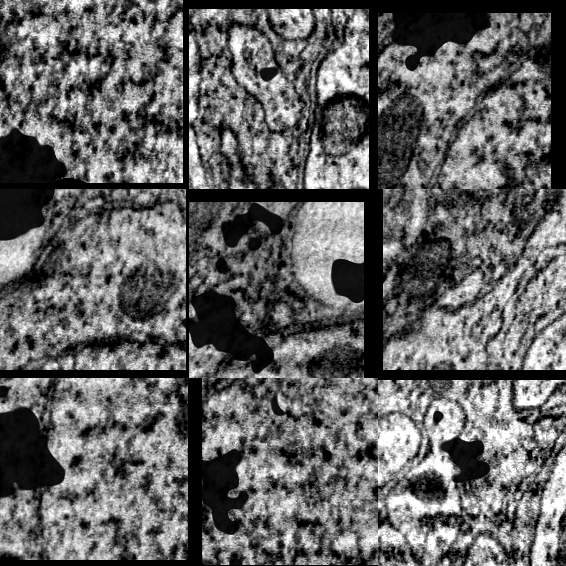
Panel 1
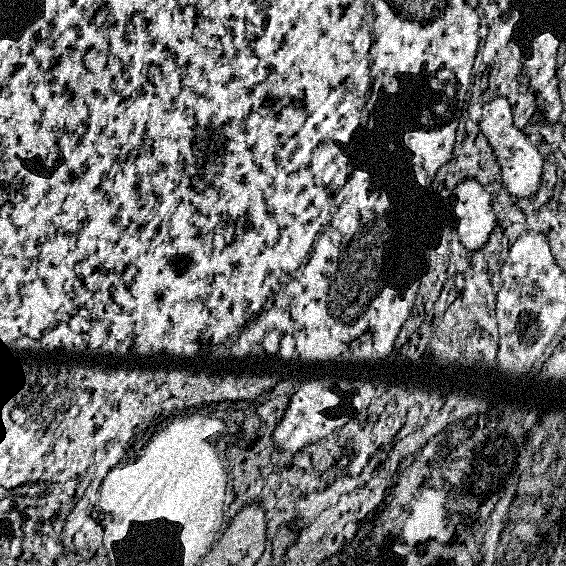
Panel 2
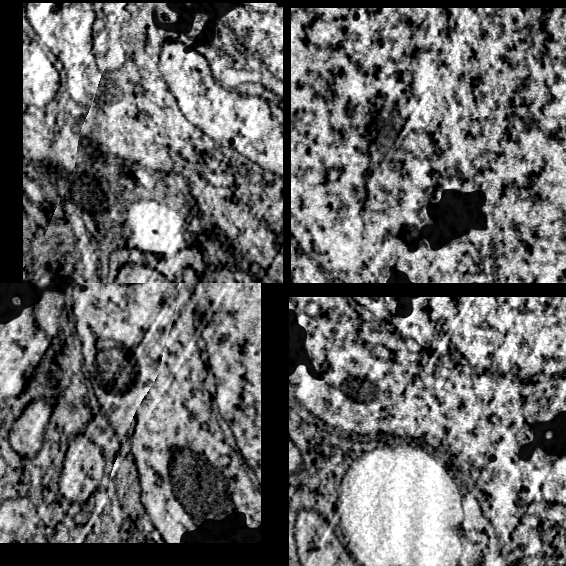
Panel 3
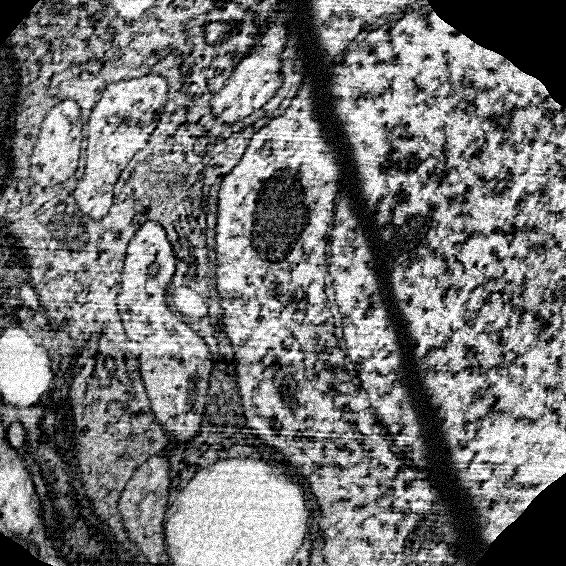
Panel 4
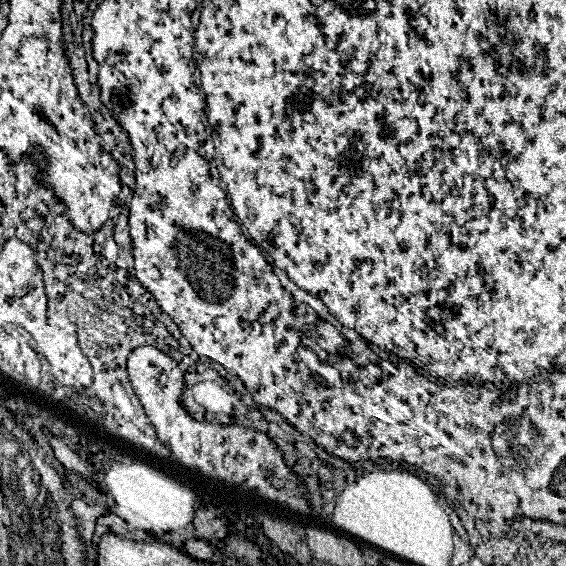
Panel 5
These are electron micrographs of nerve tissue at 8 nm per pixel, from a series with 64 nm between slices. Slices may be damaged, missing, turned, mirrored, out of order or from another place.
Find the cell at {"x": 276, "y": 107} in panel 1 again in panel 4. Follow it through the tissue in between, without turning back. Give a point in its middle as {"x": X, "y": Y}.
{"x": 217, "y": 32}

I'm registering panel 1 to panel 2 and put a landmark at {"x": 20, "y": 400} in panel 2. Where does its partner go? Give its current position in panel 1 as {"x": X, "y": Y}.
{"x": 166, "y": 291}

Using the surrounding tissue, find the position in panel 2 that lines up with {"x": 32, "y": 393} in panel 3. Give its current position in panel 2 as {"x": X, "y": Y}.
{"x": 518, "y": 125}

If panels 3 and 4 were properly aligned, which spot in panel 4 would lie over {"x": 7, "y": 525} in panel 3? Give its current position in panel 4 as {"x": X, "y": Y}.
{"x": 135, "y": 95}

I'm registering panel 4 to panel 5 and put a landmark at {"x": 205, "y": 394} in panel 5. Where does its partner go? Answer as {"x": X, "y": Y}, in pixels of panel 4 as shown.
{"x": 183, "y": 296}

